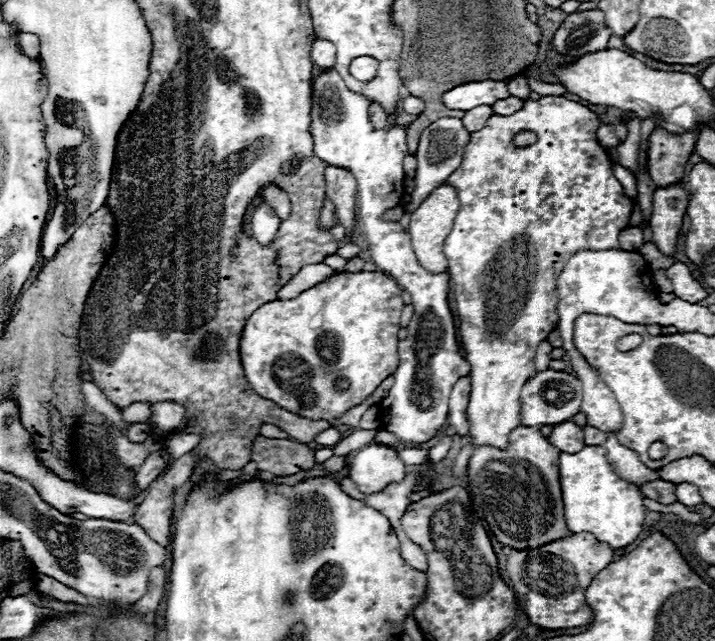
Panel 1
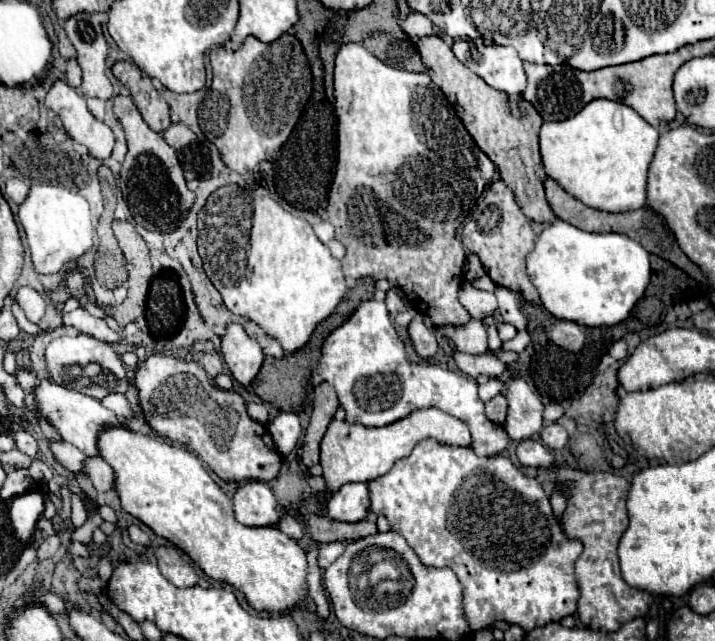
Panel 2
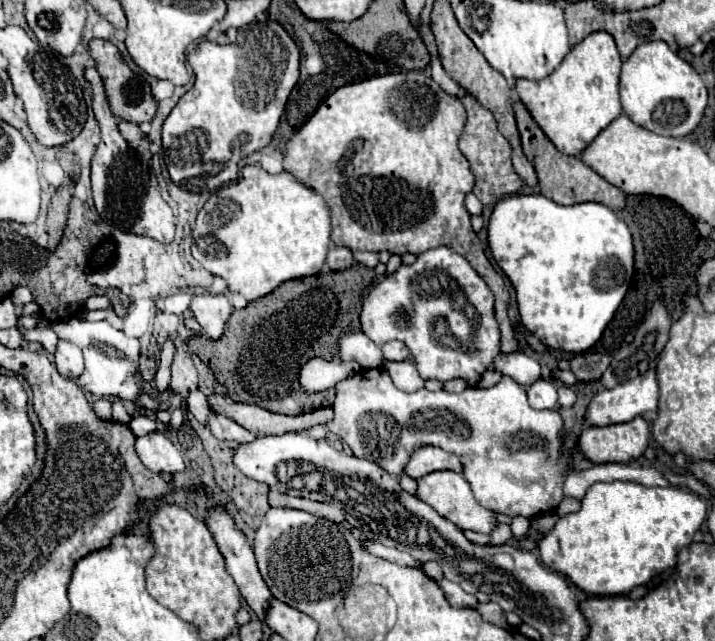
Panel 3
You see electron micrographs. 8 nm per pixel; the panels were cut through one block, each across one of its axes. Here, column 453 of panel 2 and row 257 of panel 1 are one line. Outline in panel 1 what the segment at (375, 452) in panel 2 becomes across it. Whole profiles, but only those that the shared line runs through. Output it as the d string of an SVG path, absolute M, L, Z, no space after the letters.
M444 184L436 190L430 192L430 196L412 212L410 216L410 236L412 236L412 250L418 258L418 264L432 272L432 274L440 274L440 272L446 272L448 270L448 260L446 256L442 254L442 244L448 236L448 232L452 230L452 224L454 224L454 218L456 218L456 212L458 212L458 194L452 186Z

